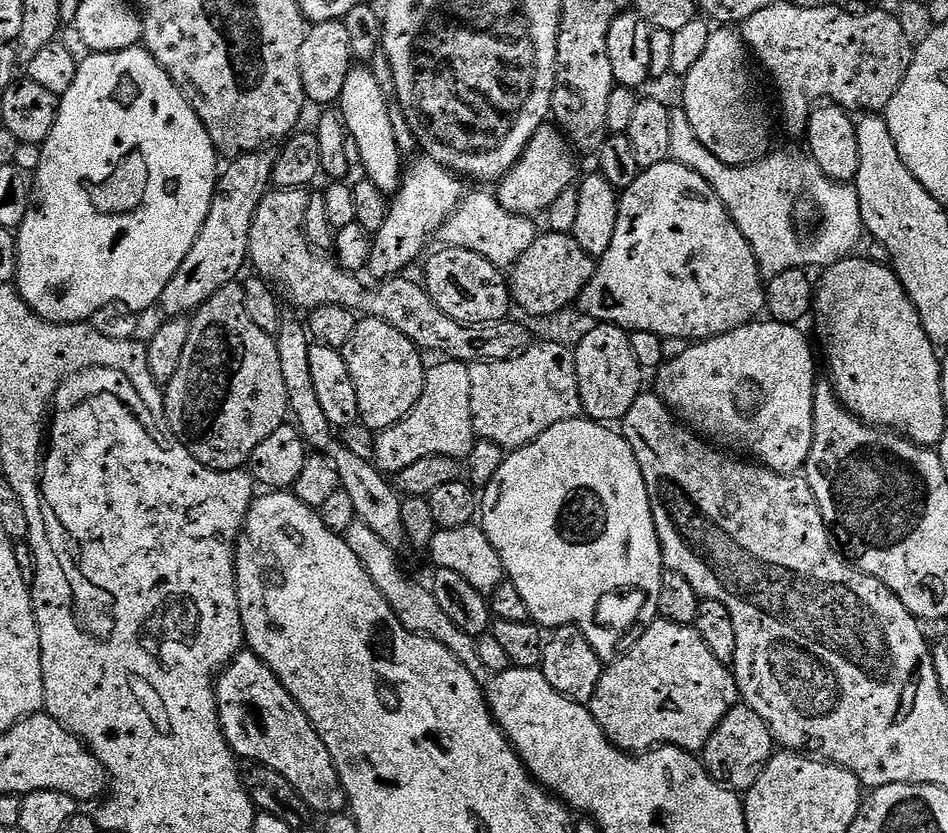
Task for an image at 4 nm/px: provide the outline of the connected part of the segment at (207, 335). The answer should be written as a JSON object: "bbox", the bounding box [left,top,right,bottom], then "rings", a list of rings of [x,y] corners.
{"bbox":[167,282,290,472],"rings":[[[233,282],[218,290],[218,294],[199,309],[199,316],[208,329],[201,334],[197,344],[195,341],[183,377],[184,389],[181,392],[176,386],[167,389],[168,427],[180,437],[194,459],[202,462],[202,466],[215,472],[239,472],[251,461],[254,450],[258,450],[258,446],[262,446],[262,442],[266,442],[266,438],[270,438],[270,434],[283,426],[290,416],[278,346],[274,337],[266,334],[266,330],[250,318],[243,283]]]}

